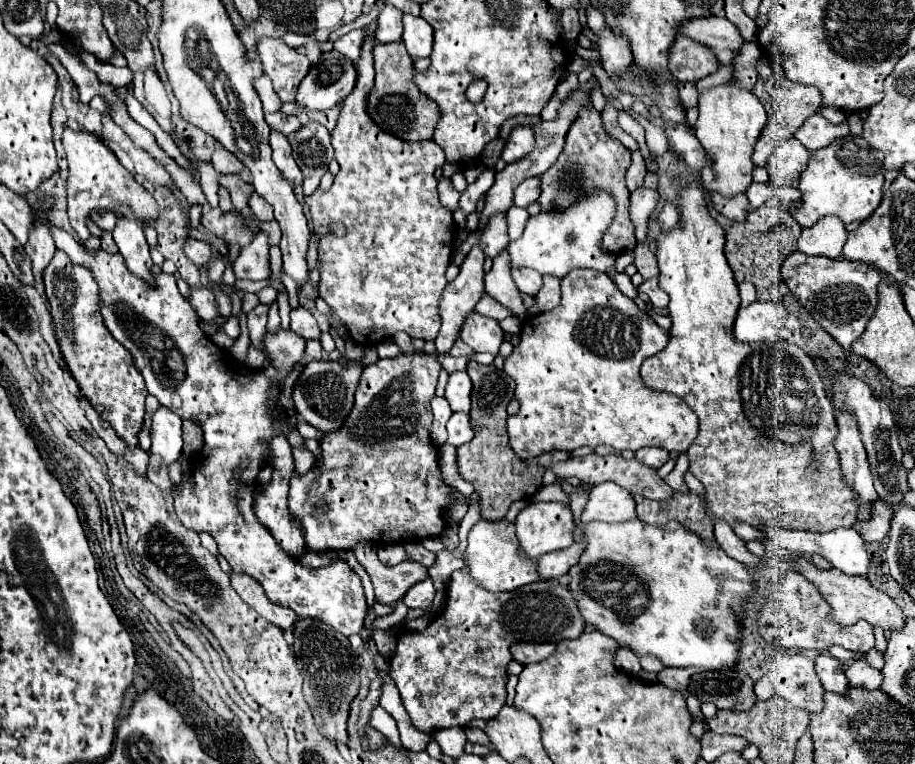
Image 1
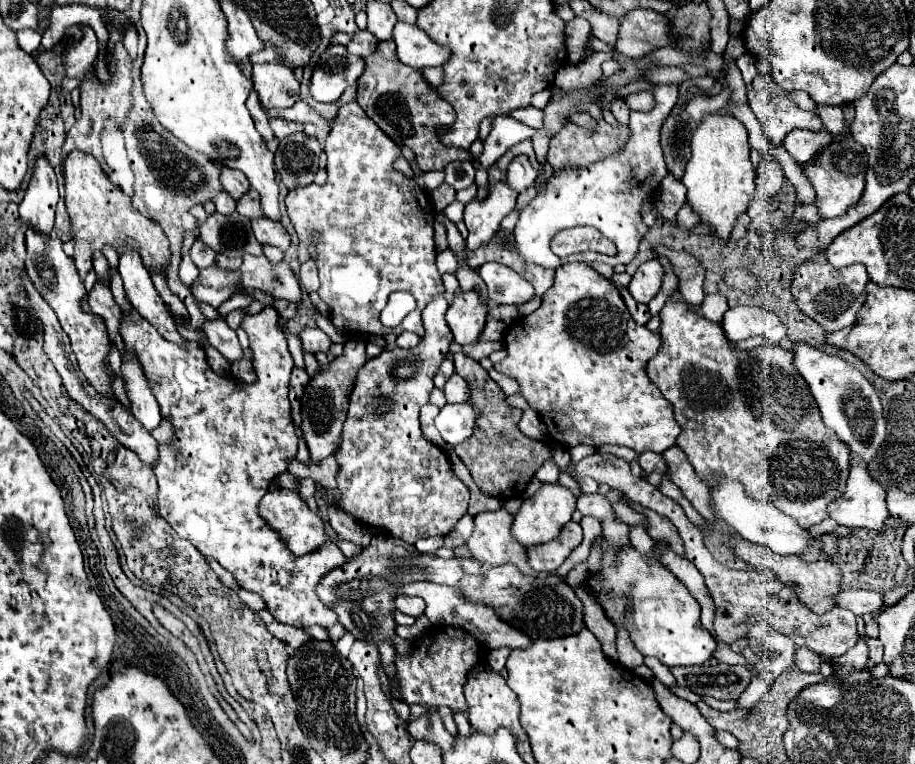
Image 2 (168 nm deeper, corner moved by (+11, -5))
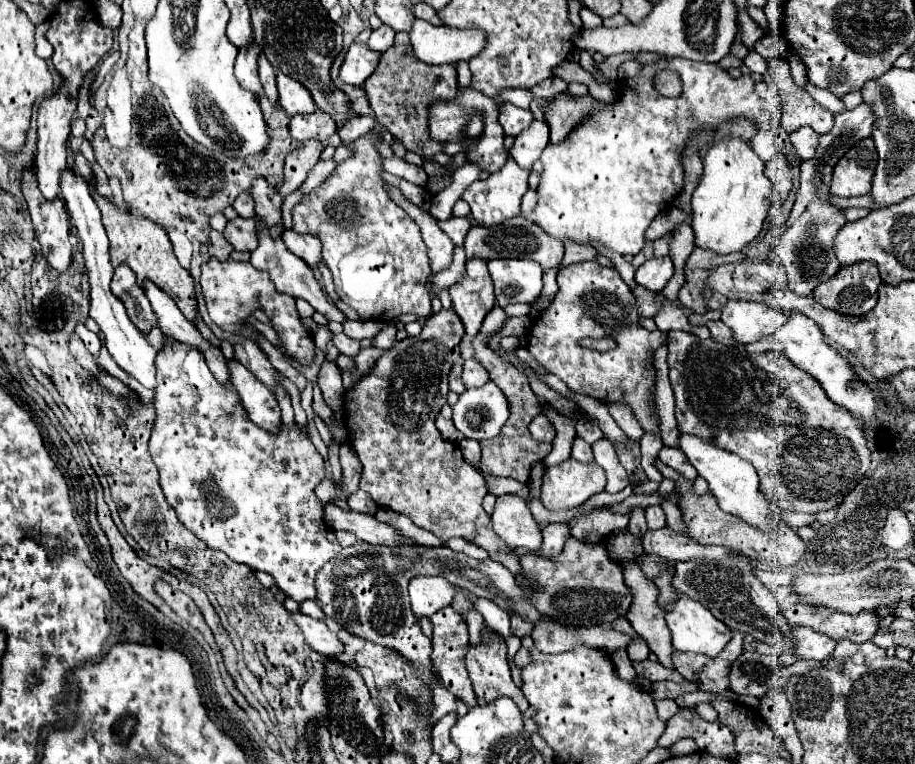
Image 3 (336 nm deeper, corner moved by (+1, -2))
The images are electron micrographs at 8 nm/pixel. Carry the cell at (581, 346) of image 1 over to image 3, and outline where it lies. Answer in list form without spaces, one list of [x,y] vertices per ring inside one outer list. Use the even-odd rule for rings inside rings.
[[[597,261],[571,263],[559,269],[557,283],[559,293],[527,333],[527,351],[547,373],[557,375],[575,393],[601,403],[627,405],[645,433],[661,437],[659,409],[651,393],[655,393],[657,385],[655,353],[665,345],[667,335],[657,329],[647,331],[639,325],[641,317],[633,293],[615,269],[601,267]],[[603,337],[615,339],[617,347],[611,351],[595,351],[579,345],[581,339]]]

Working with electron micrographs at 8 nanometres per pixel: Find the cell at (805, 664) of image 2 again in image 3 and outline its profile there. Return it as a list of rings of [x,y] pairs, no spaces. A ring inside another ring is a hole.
[[[795,627],[793,629],[793,641],[797,645],[793,655],[783,655],[779,661],[783,667],[793,665],[795,659],[815,659],[815,661],[825,661],[833,649],[835,649],[835,641],[829,639],[823,633],[817,633],[809,627]]]

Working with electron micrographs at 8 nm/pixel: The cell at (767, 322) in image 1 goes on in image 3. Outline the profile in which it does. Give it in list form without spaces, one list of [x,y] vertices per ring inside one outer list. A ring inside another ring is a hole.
[[[727,301],[721,321],[733,331],[735,339],[745,345],[777,333],[777,329],[787,321],[787,315],[779,309],[767,307],[765,303]]]

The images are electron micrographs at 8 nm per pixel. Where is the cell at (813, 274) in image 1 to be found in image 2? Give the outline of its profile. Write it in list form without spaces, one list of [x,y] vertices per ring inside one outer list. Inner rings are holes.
[[[807,262],[793,272],[791,292],[797,300],[801,312],[813,318],[817,324],[823,326],[825,332],[835,332],[855,322],[857,310],[865,302],[865,284],[869,282],[867,270],[863,264],[851,264],[847,268],[833,268],[831,264]]]

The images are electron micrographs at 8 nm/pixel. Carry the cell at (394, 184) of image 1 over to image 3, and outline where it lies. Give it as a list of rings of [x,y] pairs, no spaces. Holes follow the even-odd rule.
[[[373,129],[371,133],[359,137],[357,141],[347,143],[347,147],[351,149],[353,155],[351,155],[349,159],[345,159],[343,163],[339,163],[337,169],[327,177],[327,181],[325,181],[321,187],[317,187],[311,195],[303,197],[303,199],[293,207],[293,229],[299,229],[301,233],[317,235],[317,237],[321,239],[321,243],[323,243],[323,259],[325,259],[327,267],[329,267],[331,273],[333,273],[335,291],[337,291],[339,299],[341,299],[343,303],[351,305],[351,307],[359,313],[359,317],[361,317],[363,321],[371,321],[371,319],[377,319],[377,321],[391,321],[391,319],[397,319],[399,315],[405,315],[405,313],[415,313],[421,321],[425,321],[427,317],[431,317],[431,297],[429,297],[429,293],[427,293],[427,289],[425,289],[425,281],[427,281],[427,277],[429,277],[429,273],[431,273],[431,265],[429,265],[429,257],[427,257],[427,245],[425,245],[425,241],[423,241],[423,237],[421,237],[419,225],[403,211],[403,207],[399,207],[399,205],[389,197],[389,191],[385,189],[387,183],[385,183],[383,177],[381,177],[381,173],[383,173],[383,159],[381,159],[381,155],[379,155],[379,151],[377,151],[377,143],[379,143],[379,141],[381,141],[381,131],[379,131],[379,129]]]

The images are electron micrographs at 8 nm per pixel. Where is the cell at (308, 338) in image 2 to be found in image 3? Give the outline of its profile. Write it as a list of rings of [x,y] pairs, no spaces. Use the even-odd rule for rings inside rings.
[[[345,333],[333,335],[333,345],[335,345],[335,349],[337,349],[339,353],[343,353],[343,355],[347,355],[347,357],[357,355],[357,351],[359,351],[359,341],[347,337]]]

